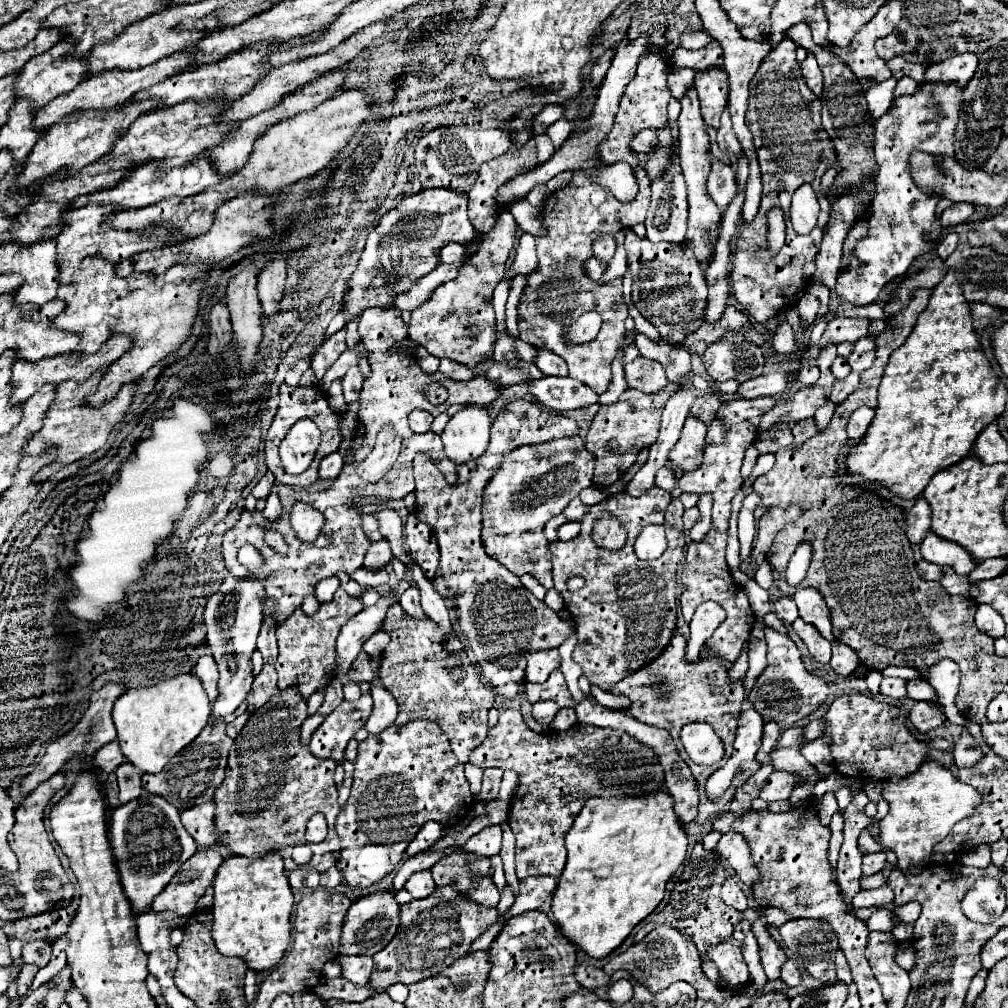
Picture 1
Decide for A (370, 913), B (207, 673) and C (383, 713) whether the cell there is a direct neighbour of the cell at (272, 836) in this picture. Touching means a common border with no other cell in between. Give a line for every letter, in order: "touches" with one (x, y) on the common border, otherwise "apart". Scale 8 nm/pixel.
A: apart
B: apart
C: apart

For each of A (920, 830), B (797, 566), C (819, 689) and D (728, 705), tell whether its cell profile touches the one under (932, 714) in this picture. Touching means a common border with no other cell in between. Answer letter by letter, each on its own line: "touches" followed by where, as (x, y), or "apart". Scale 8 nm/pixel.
A: apart
B: apart
C: apart
D: apart

